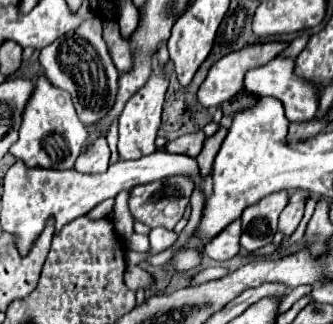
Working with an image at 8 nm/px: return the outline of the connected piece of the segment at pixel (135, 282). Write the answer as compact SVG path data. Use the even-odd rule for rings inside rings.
M128 266L124 279L128 288L133 291L155 284L155 279L140 266Z

